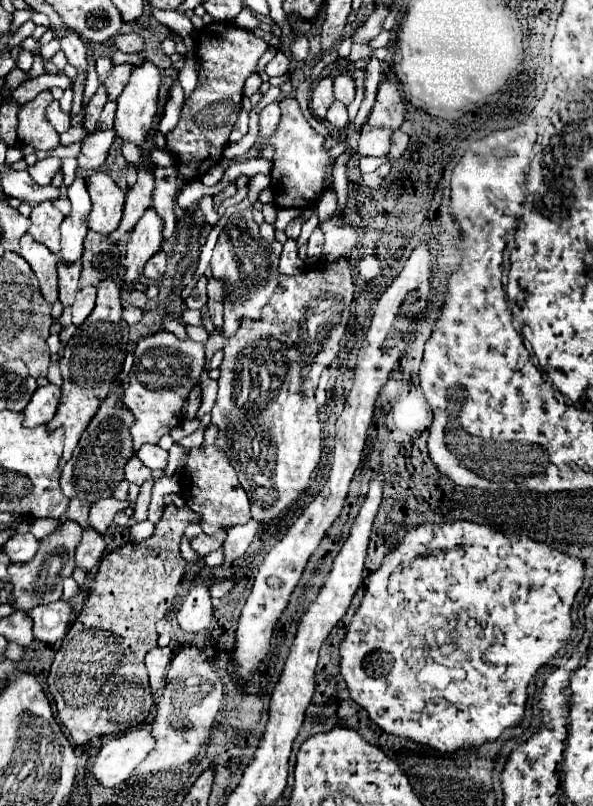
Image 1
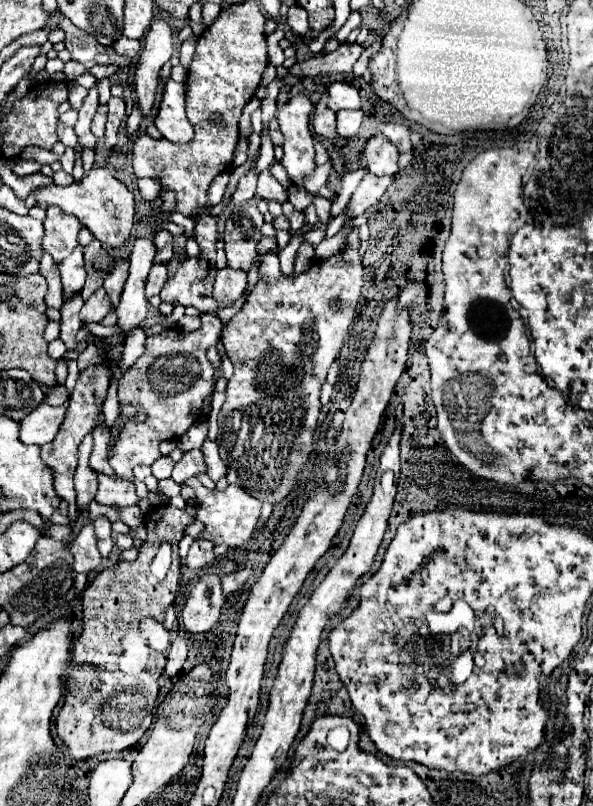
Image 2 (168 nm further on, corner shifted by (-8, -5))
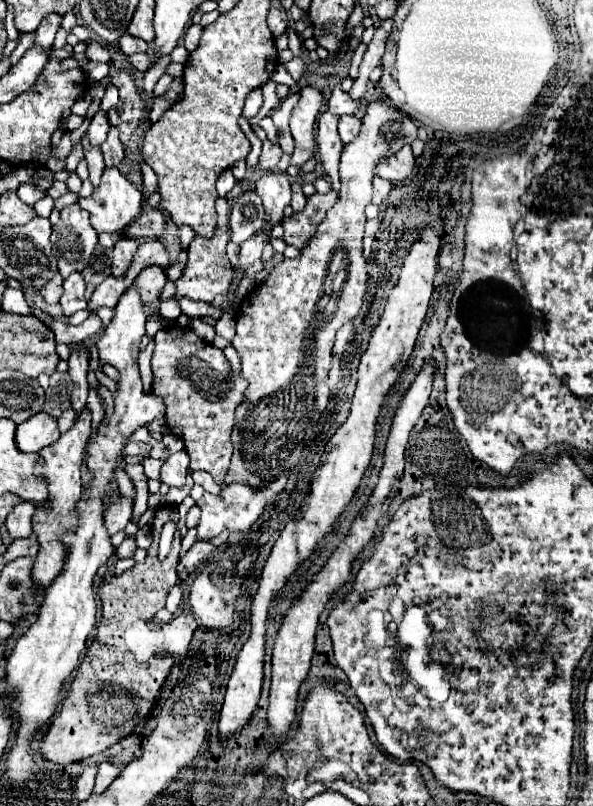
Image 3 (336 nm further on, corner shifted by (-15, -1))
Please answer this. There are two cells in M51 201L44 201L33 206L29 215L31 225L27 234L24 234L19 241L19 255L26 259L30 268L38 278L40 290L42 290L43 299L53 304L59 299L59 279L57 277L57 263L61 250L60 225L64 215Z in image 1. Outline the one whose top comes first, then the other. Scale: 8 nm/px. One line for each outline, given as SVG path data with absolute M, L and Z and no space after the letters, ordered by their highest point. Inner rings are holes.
M44 201L33 206L29 215L31 225L27 235L34 241L46 246L52 253L59 255L61 250L60 225L64 215L51 201Z
M24 234L19 241L19 255L26 259L30 268L38 278L43 299L53 304L59 299L59 279L57 263L59 256L46 246L34 241L32 236Z

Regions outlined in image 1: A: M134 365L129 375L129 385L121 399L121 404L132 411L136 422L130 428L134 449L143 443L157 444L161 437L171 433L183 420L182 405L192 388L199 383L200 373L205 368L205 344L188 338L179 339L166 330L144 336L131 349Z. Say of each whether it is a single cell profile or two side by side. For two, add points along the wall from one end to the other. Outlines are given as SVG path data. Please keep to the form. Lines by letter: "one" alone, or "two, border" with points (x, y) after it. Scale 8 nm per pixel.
A: one

